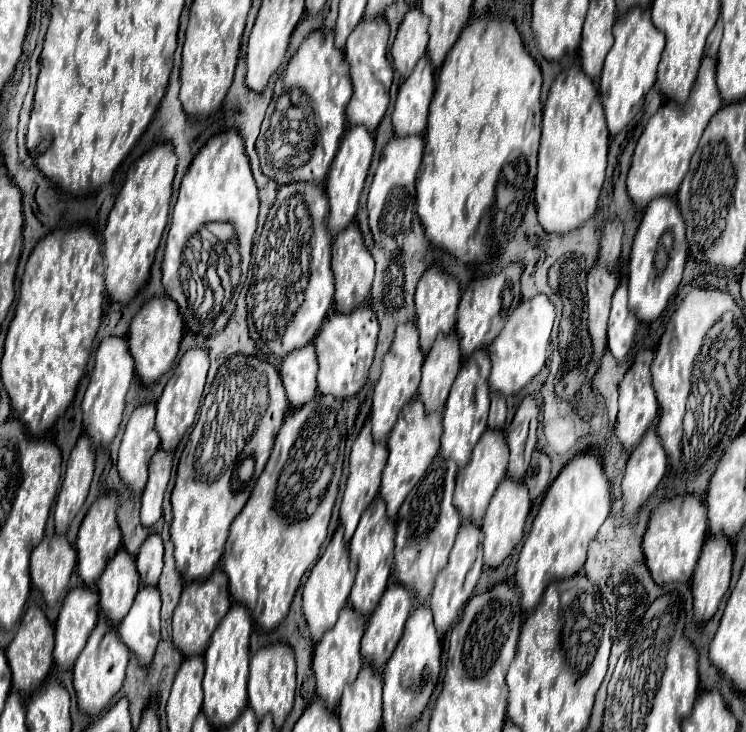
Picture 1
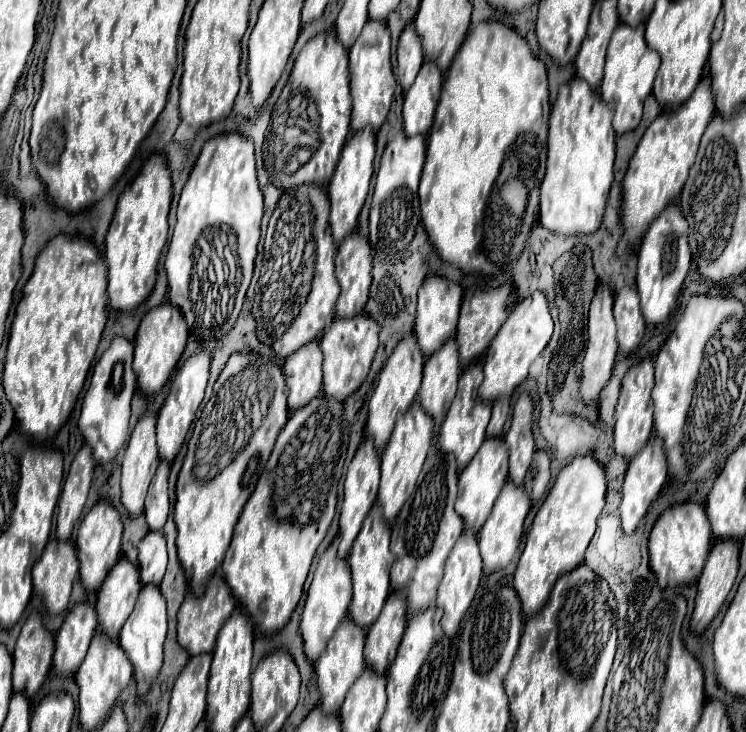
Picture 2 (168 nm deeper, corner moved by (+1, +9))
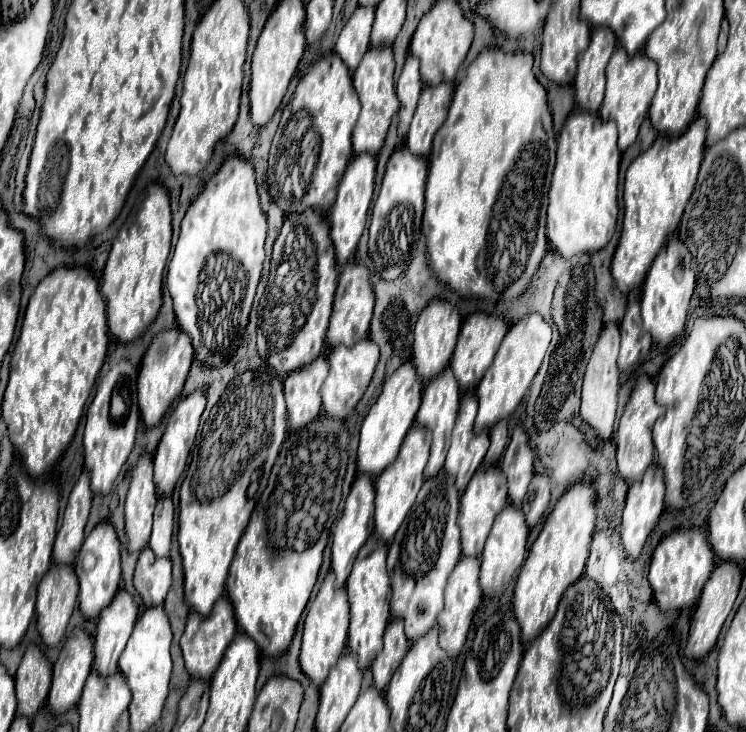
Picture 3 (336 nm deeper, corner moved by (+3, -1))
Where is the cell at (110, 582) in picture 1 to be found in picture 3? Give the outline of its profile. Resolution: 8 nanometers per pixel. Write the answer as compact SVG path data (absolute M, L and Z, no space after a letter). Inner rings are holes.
M119 590L113 606L101 614L95 634L95 660L93 670L107 678L117 674L117 660L133 632L137 620L137 604L127 590Z

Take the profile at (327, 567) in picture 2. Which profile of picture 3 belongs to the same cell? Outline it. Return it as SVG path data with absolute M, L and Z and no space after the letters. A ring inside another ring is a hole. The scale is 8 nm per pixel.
M329 572L317 598L313 600L307 618L305 618L305 630L303 630L303 644L301 644L301 670L309 676L309 680L315 686L321 686L325 678L329 676L331 666L341 658L347 642L347 628L349 628L349 600L345 594L345 588L335 588L335 574Z

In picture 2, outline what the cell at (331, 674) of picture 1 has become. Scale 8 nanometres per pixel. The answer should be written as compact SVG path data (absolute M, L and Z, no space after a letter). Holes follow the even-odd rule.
M345 618L339 628L335 630L333 638L327 642L327 648L321 652L319 660L313 664L317 674L317 686L321 690L321 710L323 714L337 714L339 704L343 704L343 696L351 688L351 684L357 680L357 676L365 668L363 660L363 644L365 644L365 632L363 628L357 628L351 618Z

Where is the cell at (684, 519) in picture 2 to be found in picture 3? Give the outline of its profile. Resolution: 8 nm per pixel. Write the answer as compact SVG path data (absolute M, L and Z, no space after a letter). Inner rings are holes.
M691 528L691 530L675 530L667 534L655 548L651 570L649 570L649 582L651 582L653 598L657 606L663 612L695 606L705 582L713 572L713 566L715 566L715 554L703 530Z

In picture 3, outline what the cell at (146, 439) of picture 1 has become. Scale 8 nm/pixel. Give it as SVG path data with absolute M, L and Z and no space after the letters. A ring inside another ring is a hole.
M143 454L131 474L131 486L125 500L125 534L129 552L141 552L147 546L155 504L157 492L153 482L153 458L151 454Z

